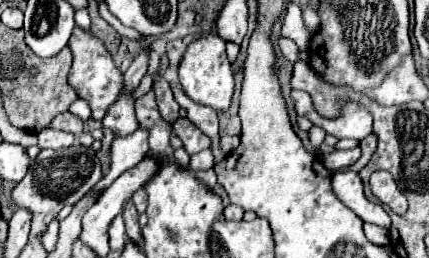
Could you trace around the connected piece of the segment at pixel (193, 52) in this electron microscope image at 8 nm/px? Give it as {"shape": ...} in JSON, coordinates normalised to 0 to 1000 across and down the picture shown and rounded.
{"shape":[[[478,136],[441,167],[427,229],[417,244],[417,322],[427,353],[469,407],[497,415],[501,430],[524,430],[538,407],[543,368],[543,275],[524,205],[524,159],[510,136]]]}

